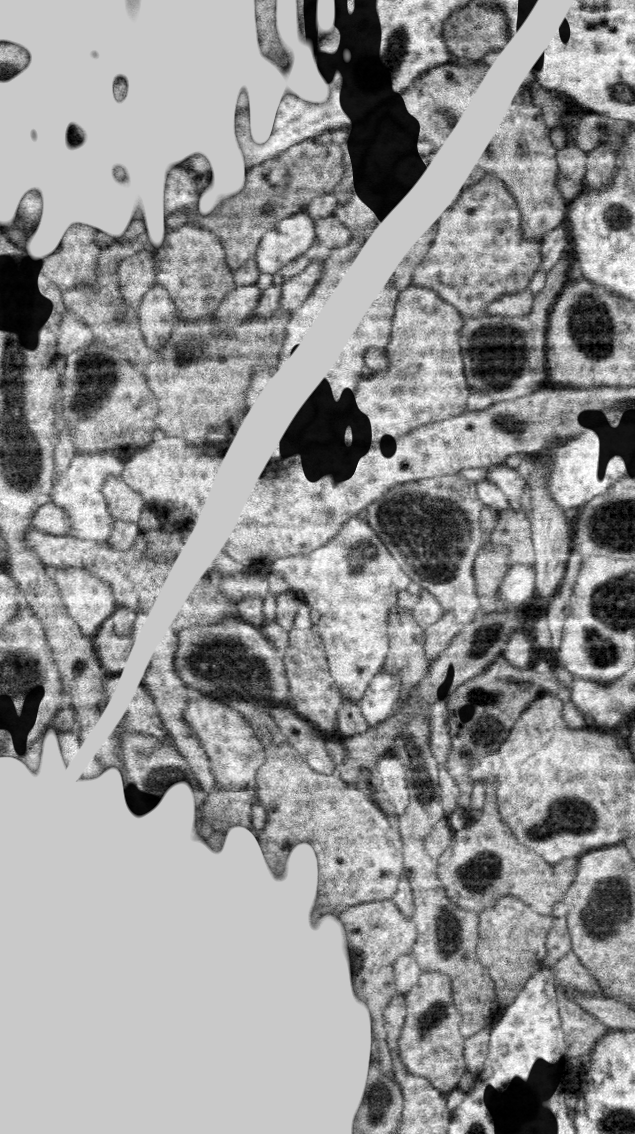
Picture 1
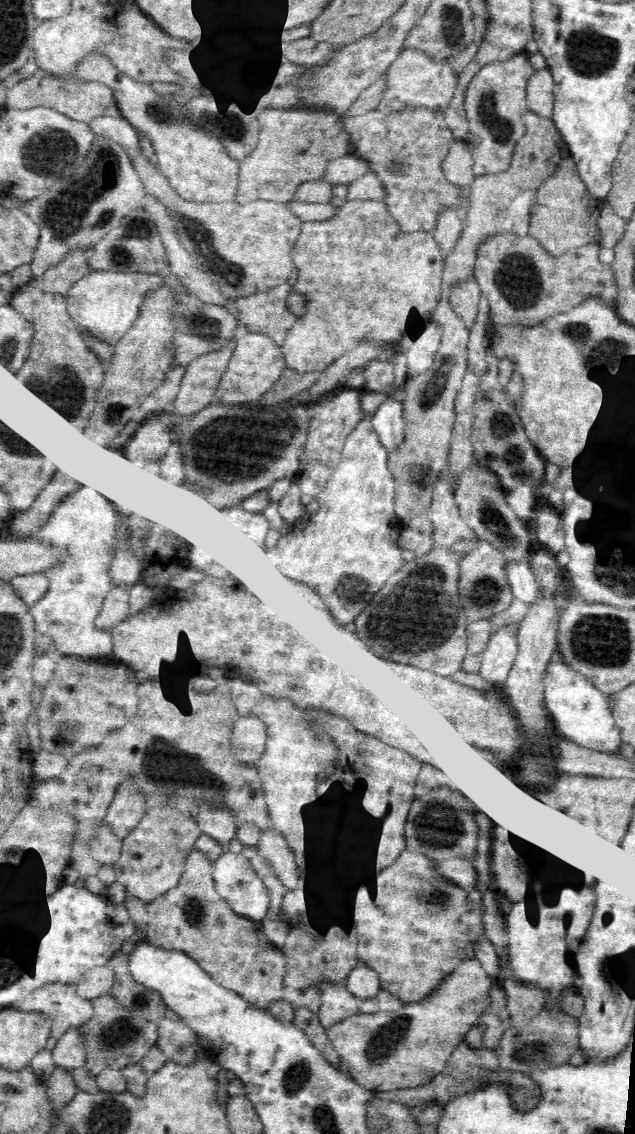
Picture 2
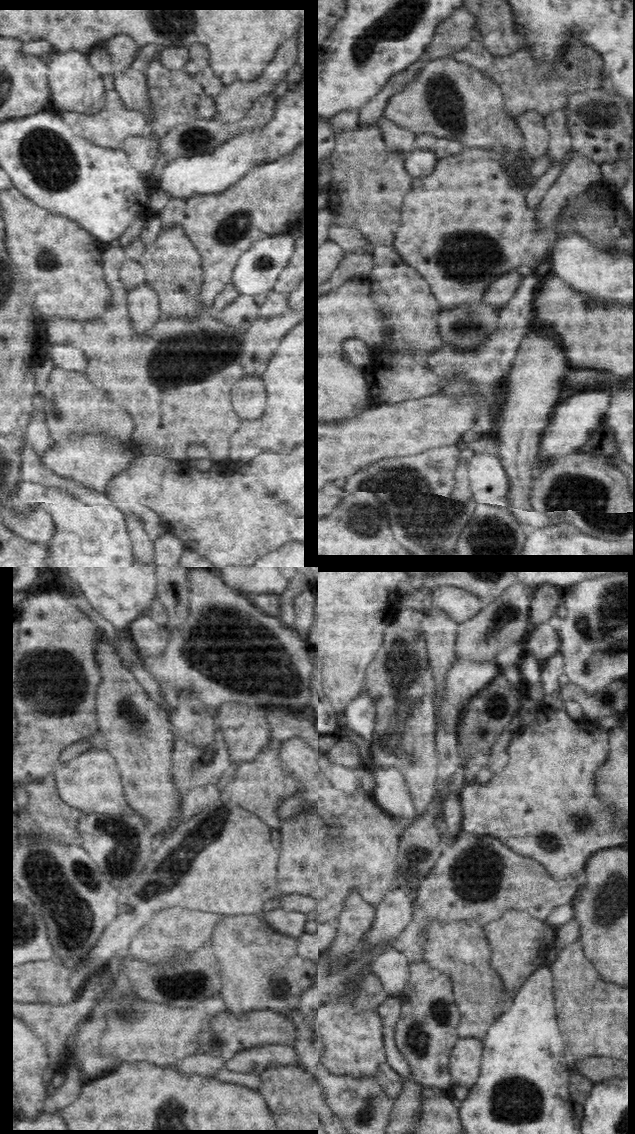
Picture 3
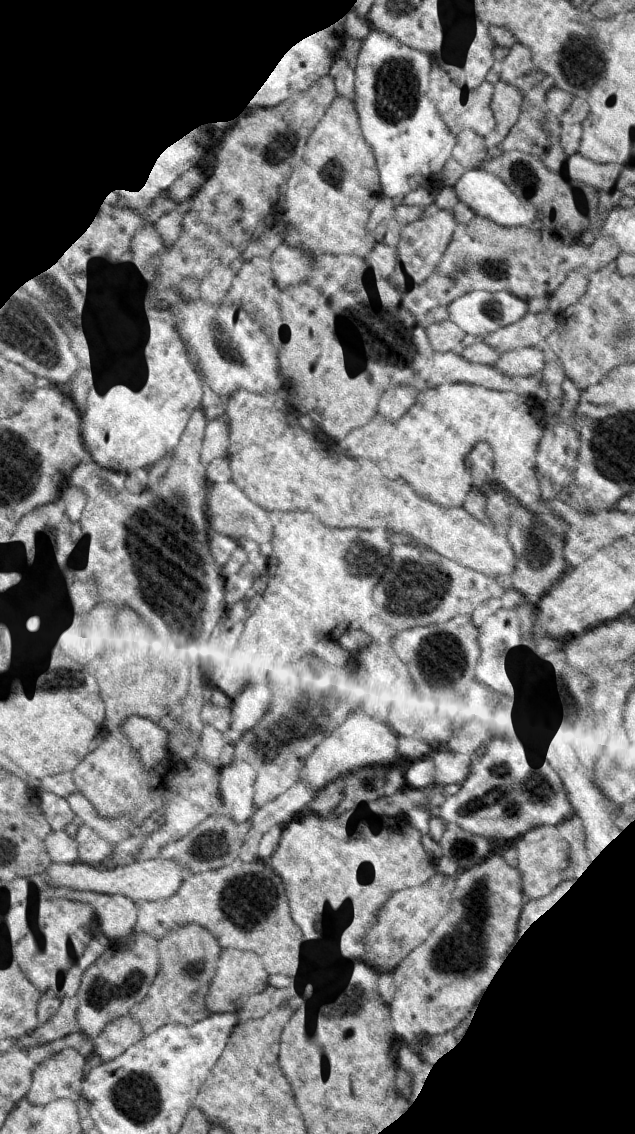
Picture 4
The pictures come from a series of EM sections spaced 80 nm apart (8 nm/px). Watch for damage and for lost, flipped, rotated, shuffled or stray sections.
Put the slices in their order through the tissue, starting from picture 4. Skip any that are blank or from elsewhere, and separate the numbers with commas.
4, 3, 2, 1

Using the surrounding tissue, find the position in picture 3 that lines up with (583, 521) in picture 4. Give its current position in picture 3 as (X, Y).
(482, 341)

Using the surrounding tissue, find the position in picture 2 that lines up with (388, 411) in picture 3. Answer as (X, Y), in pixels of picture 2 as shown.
(376, 730)

